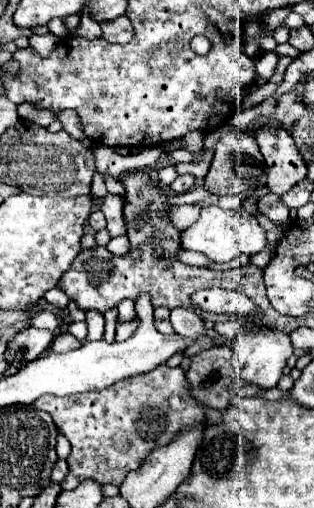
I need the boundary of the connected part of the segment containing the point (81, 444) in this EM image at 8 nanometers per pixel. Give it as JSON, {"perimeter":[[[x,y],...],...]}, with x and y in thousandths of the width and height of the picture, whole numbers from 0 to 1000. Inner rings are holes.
{"perimeter":[[[535,717],[497,720],[471,736],[369,752],[344,768],[204,783],[140,780],[102,799],[153,811],[185,846],[229,874],[229,890],[217,898],[223,925],[191,953],[204,965],[229,965],[280,941],[318,953],[382,957],[401,933],[446,921],[459,898],[471,898],[490,882],[554,866],[580,843],[656,835],[656,811],[624,787],[611,787],[586,728],[573,720],[541,724]]]}

